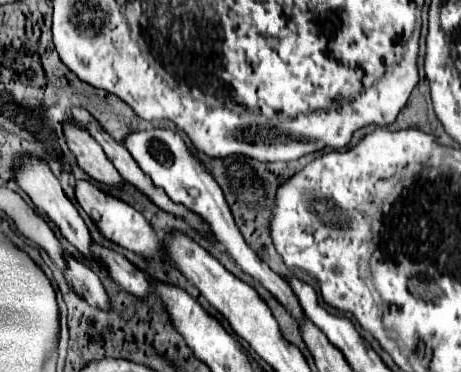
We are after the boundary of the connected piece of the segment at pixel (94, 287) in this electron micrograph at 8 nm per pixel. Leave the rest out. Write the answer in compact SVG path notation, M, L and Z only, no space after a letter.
M66 254L66 258L68 258L66 260L66 264L68 264L66 280L70 282L74 292L78 296L82 296L94 308L110 308L108 292L102 286L98 274L86 262L82 262L74 256L68 256L68 254Z

